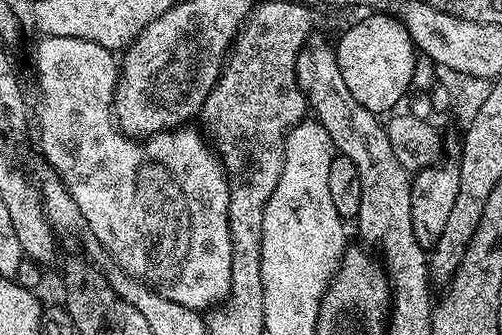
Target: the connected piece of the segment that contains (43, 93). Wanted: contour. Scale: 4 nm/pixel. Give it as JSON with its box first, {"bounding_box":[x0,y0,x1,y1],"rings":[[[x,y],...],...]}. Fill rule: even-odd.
{"bounding_box":[34,36,232,312],"rings":[[[42,36],[37,40],[34,74],[38,77],[42,154],[51,166],[49,169],[66,185],[72,200],[79,206],[85,227],[118,261],[115,263],[119,269],[184,308],[206,312],[229,299],[232,276],[230,185],[215,147],[202,139],[201,129],[193,130],[190,124],[141,140],[123,134],[112,109],[120,73],[115,51],[92,40],[68,36]]]}

